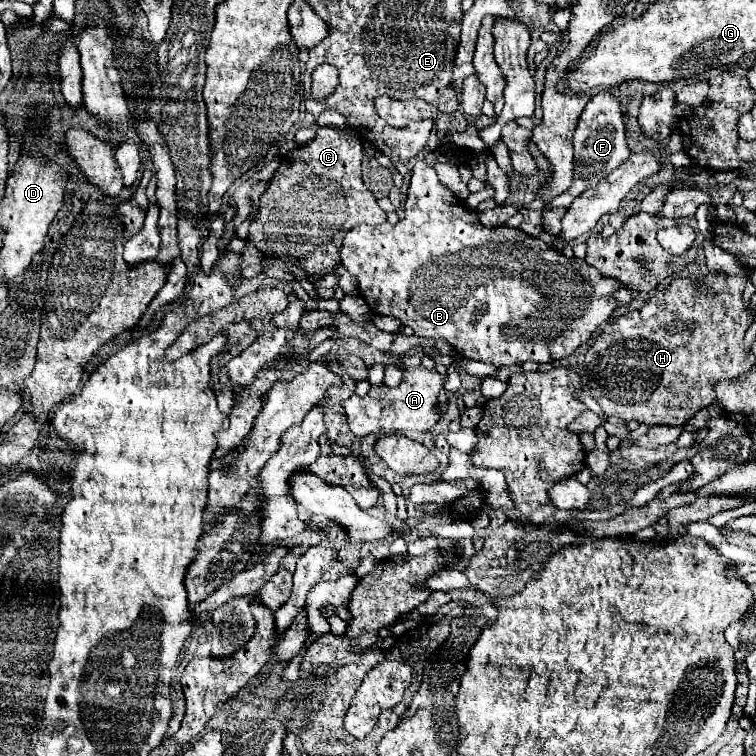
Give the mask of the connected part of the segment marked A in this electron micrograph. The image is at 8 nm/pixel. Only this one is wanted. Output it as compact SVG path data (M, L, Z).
M419 366L419 368L405 368L403 382L397 388L387 388L379 384L379 386L373 386L369 394L363 398L353 394L349 400L343 402L349 432L357 438L365 438L367 434L373 434L373 432L393 434L393 432L409 432L409 430L417 430L417 432L431 430L439 420L435 406L437 406L437 396L439 396L439 390L443 388L443 382L445 382L443 374Z

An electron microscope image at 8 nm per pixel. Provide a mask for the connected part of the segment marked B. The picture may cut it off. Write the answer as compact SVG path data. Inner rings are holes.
M417 160L411 170L405 218L395 226L383 222L377 226L361 224L351 228L343 238L341 264L357 278L359 292L375 314L399 318L415 336L443 338L461 356L495 366L523 364L527 360L547 364L569 356L609 320L617 308L611 294L623 288L617 280L601 276L585 260L567 258L521 230L481 226L477 214L467 210L455 194L439 182L437 172L425 160ZM477 302L487 304L487 314L475 314Z

